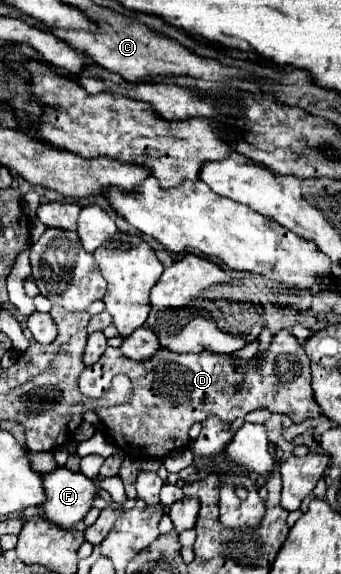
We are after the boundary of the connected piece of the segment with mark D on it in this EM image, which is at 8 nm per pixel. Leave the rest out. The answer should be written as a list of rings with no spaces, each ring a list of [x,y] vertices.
[[[286,329],[278,331],[272,337],[270,349],[266,353],[262,353],[260,357],[246,359],[246,361],[236,359],[234,355],[220,355],[220,353],[198,353],[198,355],[170,353],[170,349],[162,349],[162,347],[158,349],[158,353],[154,353],[152,359],[130,361],[128,357],[120,353],[120,349],[106,347],[100,361],[82,371],[80,381],[78,381],[82,395],[102,397],[102,389],[108,391],[112,379],[120,373],[130,377],[134,385],[132,397],[122,405],[98,409],[96,413],[104,429],[108,431],[110,439],[116,443],[116,447],[122,449],[130,457],[142,455],[142,457],[162,459],[168,453],[186,449],[190,445],[190,435],[188,435],[190,427],[196,421],[204,421],[212,415],[226,423],[232,423],[238,417],[246,417],[250,411],[256,411],[256,409],[268,409],[270,413],[282,413],[282,415],[298,417],[298,419],[320,417],[320,407],[314,401],[312,387],[310,387],[310,359],[306,357],[302,343]]]

